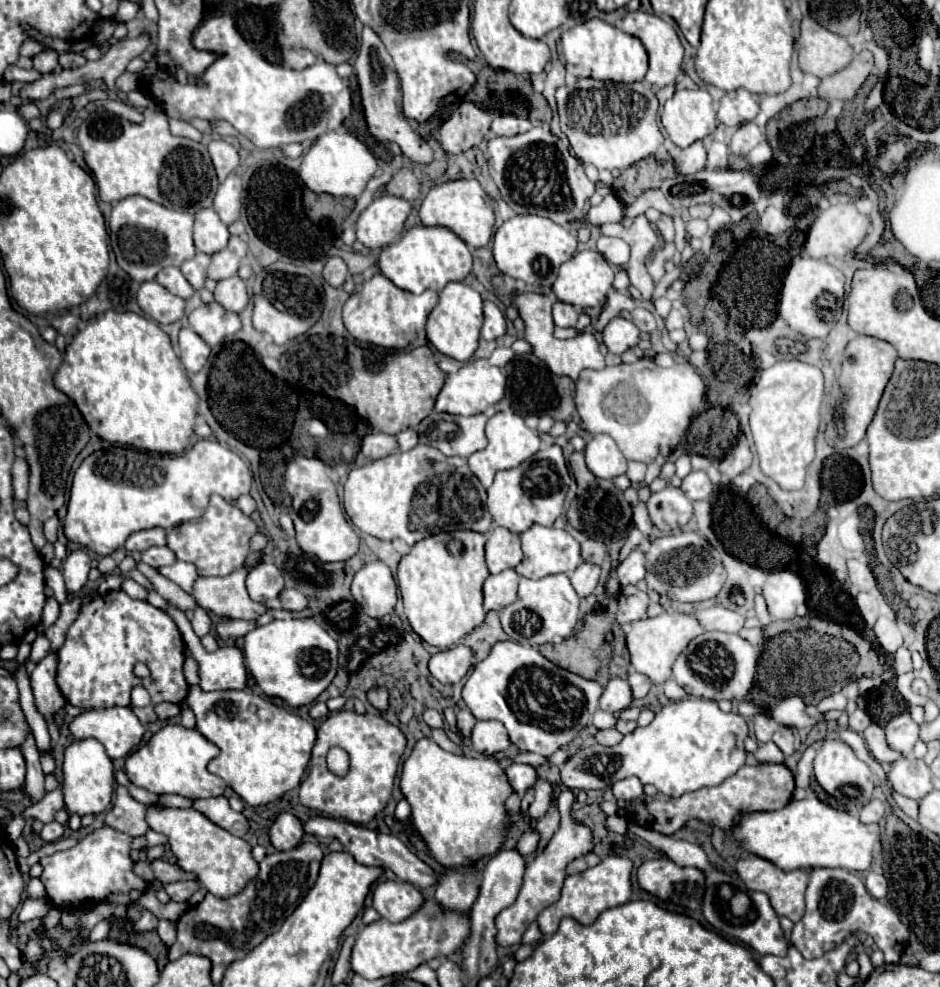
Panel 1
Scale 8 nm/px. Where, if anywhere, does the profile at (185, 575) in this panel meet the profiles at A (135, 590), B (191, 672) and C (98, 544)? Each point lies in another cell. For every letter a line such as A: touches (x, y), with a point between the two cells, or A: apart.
A: apart
B: apart
C: apart

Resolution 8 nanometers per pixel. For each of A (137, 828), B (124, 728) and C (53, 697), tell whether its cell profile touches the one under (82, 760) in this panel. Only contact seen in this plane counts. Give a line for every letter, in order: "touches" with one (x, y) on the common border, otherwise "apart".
A: touches (112, 797)
B: touches (99, 742)
C: apart

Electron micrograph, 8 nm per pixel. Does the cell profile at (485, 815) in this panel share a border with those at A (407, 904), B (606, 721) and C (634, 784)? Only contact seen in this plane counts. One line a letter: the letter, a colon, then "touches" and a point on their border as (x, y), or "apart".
A: apart
B: apart
C: apart

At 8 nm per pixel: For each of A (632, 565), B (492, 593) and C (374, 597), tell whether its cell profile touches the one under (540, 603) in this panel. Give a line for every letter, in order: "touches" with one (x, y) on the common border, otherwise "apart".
A: apart
B: touches (515, 599)
C: apart

